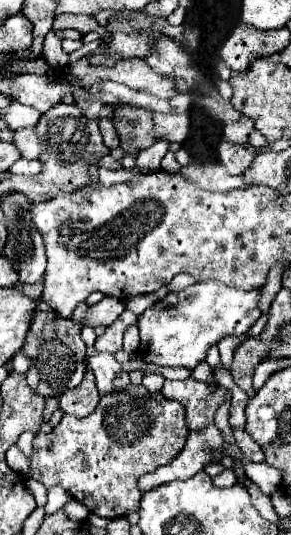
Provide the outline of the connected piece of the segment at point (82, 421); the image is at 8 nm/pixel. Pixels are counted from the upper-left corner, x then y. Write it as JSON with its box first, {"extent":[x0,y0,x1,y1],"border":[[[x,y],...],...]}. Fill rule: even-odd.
{"extent":[31,384,189,518],"border":[[[131,384],[125,390],[101,396],[97,408],[89,416],[77,418],[65,414],[53,432],[37,432],[33,440],[35,454],[31,458],[31,478],[43,482],[45,488],[63,486],[75,500],[103,518],[119,518],[139,506],[141,492],[135,484],[137,478],[171,462],[183,450],[187,434],[189,428],[185,424],[185,408],[179,402],[163,398],[161,392],[151,394],[143,384]]]}

